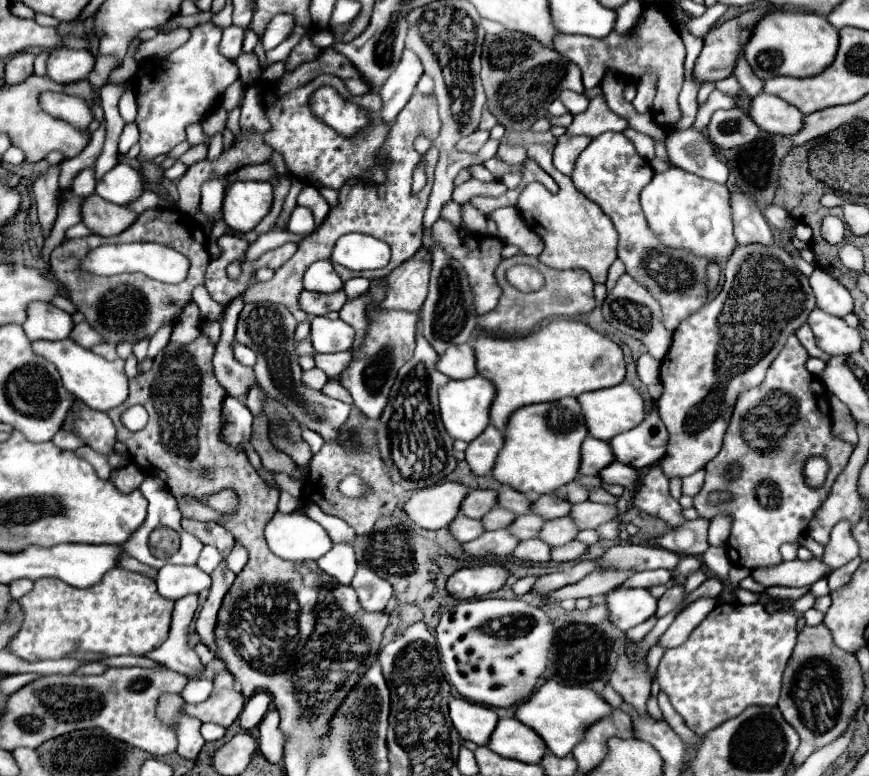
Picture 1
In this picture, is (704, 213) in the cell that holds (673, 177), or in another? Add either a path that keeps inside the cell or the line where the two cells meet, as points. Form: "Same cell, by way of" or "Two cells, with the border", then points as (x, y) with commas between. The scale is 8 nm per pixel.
Same cell, by way of (677, 205)

